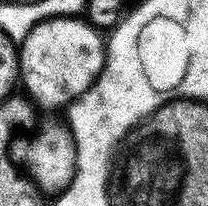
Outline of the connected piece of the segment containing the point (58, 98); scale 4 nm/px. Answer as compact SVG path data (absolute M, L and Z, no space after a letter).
M83 18L49 19L36 25L21 40L19 74L26 95L40 109L66 109L81 94L85 94L101 74L105 55L105 40L98 27L88 25Z

